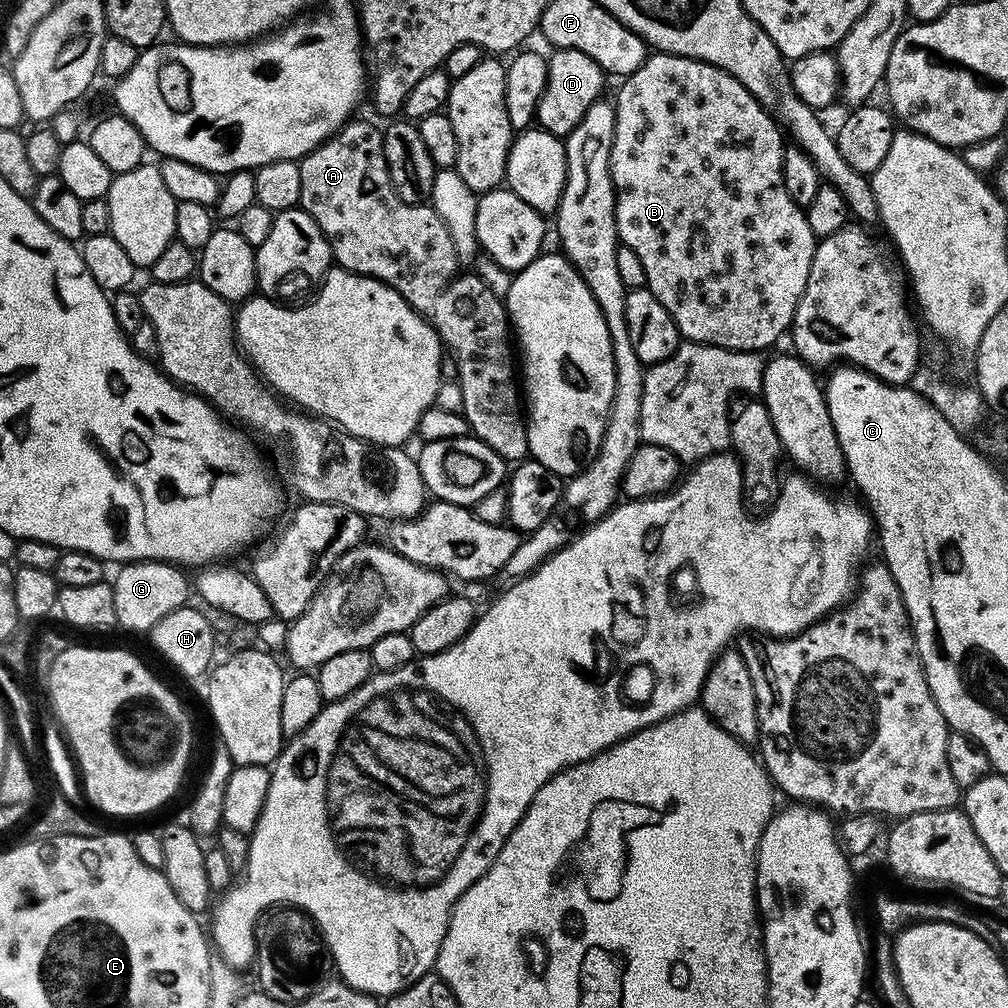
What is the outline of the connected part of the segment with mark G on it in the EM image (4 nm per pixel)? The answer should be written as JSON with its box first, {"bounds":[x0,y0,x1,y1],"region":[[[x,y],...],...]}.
{"bounds":[111,560,190,633],"region":[[[142,560],[125,563],[121,568],[124,569],[117,574],[116,580],[111,581],[116,622],[121,629],[151,633],[152,627],[162,622],[166,614],[174,614],[174,610],[189,603],[190,580],[183,576],[185,573],[177,565],[165,564],[163,560]]]}

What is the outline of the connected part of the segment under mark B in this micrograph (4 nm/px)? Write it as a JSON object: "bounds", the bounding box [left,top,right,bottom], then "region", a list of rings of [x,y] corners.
{"bounds":[611,52,818,353],"region":[[[656,52],[655,54],[649,55],[648,59],[644,61],[644,65],[638,71],[632,72],[621,84],[624,85],[621,86],[616,100],[614,99],[616,130],[613,134],[611,157],[612,184],[616,189],[616,234],[619,243],[623,247],[634,250],[634,254],[638,254],[638,259],[642,262],[642,266],[646,270],[646,287],[652,291],[654,298],[658,298],[658,302],[662,302],[662,306],[666,306],[670,318],[674,318],[680,335],[685,341],[709,344],[714,347],[724,347],[731,351],[763,353],[765,351],[764,348],[770,347],[783,332],[785,335],[791,329],[792,319],[798,310],[798,302],[806,290],[806,278],[810,278],[810,262],[814,258],[814,250],[818,243],[818,237],[810,230],[807,211],[799,208],[790,198],[790,194],[786,194],[786,186],[782,182],[782,158],[784,157],[786,140],[782,135],[782,129],[779,123],[756,101],[754,94],[750,94],[750,90],[746,90],[746,86],[742,86],[742,82],[738,82],[738,78],[734,78],[729,72],[722,70],[718,66],[707,64],[701,60],[695,60],[689,56],[672,56],[668,52]]]}

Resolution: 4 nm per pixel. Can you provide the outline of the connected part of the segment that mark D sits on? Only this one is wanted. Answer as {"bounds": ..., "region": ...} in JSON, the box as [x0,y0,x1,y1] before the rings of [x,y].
{"bounds":[535,48,606,138],"region":[[[557,48],[548,56],[548,77],[546,90],[542,90],[542,98],[538,102],[535,123],[544,131],[561,138],[569,134],[583,120],[583,115],[590,106],[601,99],[605,94],[604,80],[606,74],[590,58],[590,54],[582,54],[582,50],[573,48]]]}

